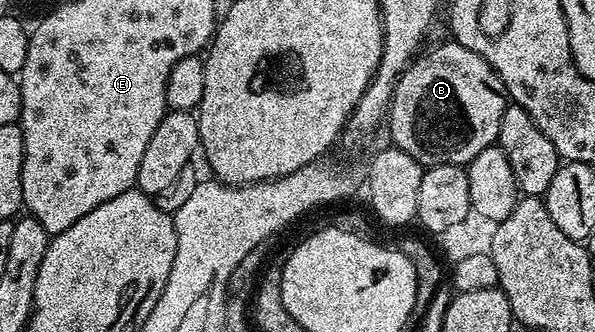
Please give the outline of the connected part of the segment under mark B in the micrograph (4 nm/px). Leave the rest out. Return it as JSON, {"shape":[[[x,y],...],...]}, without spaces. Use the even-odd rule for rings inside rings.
{"shape":[[[448,39],[445,45],[436,45],[429,53],[421,52],[397,78],[386,109],[386,125],[388,121],[391,144],[406,151],[406,155],[414,155],[420,165],[467,166],[474,155],[478,155],[478,151],[497,144],[502,111],[509,103],[502,79],[498,79],[490,63],[486,63],[486,59],[482,59],[482,55],[472,49],[462,47],[454,39]]]}

